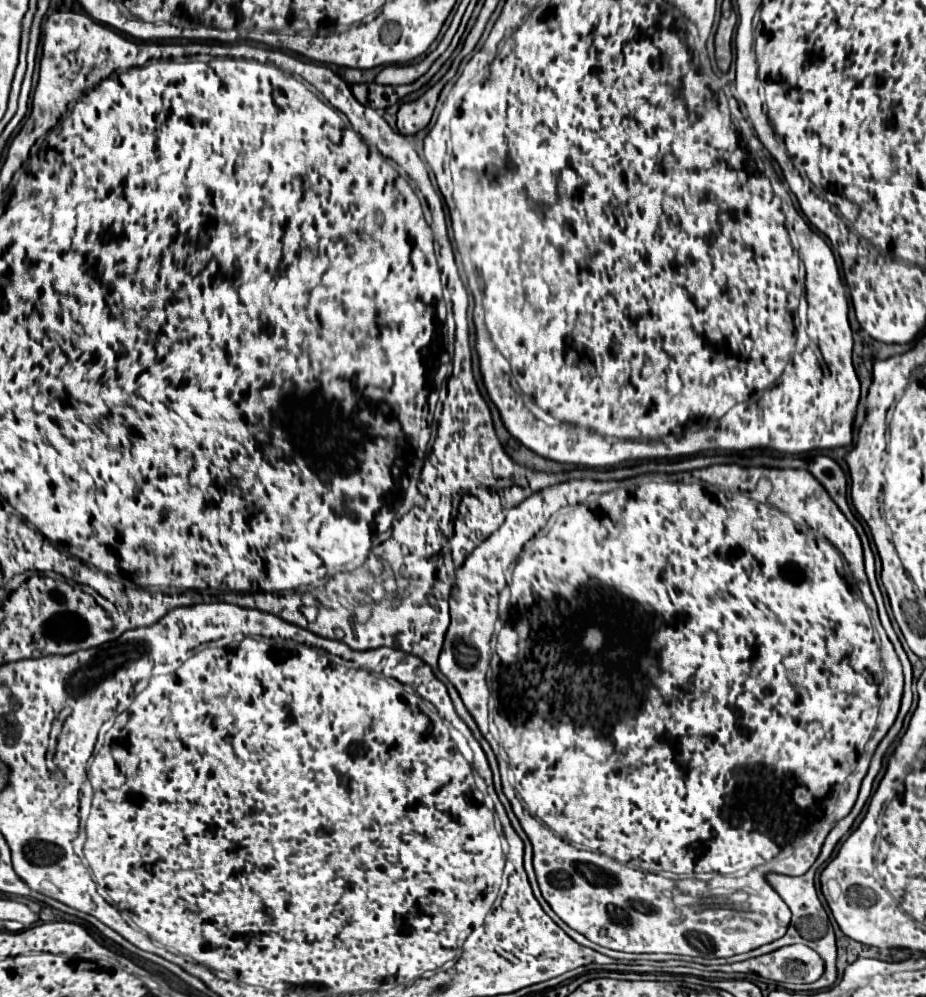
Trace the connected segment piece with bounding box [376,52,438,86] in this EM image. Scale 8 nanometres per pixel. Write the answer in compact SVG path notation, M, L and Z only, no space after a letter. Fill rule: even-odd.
M438 52L428 54L420 64L406 64L406 66L386 66L378 76L376 82L384 84L384 86L400 86L400 84L412 84L414 80L418 80L420 76L424 76L428 72L428 68L434 64Z

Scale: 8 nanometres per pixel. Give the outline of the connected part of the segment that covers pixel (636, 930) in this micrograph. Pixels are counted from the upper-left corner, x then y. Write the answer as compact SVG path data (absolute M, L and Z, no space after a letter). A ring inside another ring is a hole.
M728 464L678 474L640 474L620 482L580 478L544 488L512 508L498 532L486 538L466 558L462 568L456 570L450 616L452 622L440 654L440 672L454 684L466 710L492 746L502 789L503 784L508 786L506 788L514 788L523 802L524 808L520 800L510 800L516 818L534 846L534 866L540 866L538 860L546 860L546 856L556 858L556 864L546 866L546 892L542 892L542 896L572 930L584 934L594 944L612 950L666 952L704 958L730 958L734 954L744 954L786 934L792 913L788 906L782 906L782 910L778 908L778 904L786 902L766 882L768 872L764 872L764 868L770 866L770 872L786 876L802 876L808 872L831 829L852 810L872 756L897 718L904 689L902 665L879 619L865 573L858 532L810 472L796 468L742 468ZM760 478L772 482L768 504L758 504L742 494L754 490ZM550 528L564 534L558 538L554 536L552 540L554 554L548 558L554 560L548 562L554 562L554 566L548 574L546 530ZM495 652L500 660L506 660L506 668L512 664L520 666L520 674L506 674L506 692L502 692L502 696L498 696L498 679L491 683L490 659L491 653ZM532 662L534 674L522 674L524 664Z

